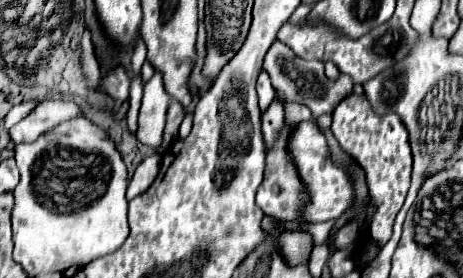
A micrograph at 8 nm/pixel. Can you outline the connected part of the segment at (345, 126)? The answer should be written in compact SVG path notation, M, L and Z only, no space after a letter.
M351 94L333 110L331 132L337 142L341 142L343 150L353 156L365 170L367 186L371 190L371 202L377 206L373 222L361 237L365 240L377 240L379 246L385 246L391 238L395 216L401 210L411 184L413 158L409 146L409 132L397 114L377 114L365 94Z

